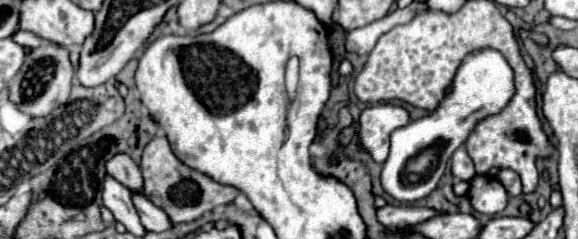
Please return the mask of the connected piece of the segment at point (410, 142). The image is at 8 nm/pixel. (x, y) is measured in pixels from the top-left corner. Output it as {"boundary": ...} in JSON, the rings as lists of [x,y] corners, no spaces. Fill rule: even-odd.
{"boundary":[[[483,49],[483,51],[475,51],[475,53],[467,55],[453,79],[453,87],[447,93],[445,101],[431,115],[417,119],[417,121],[409,121],[407,127],[399,127],[391,133],[391,151],[389,151],[389,157],[385,159],[383,171],[381,171],[381,185],[383,185],[385,193],[391,195],[399,203],[425,199],[437,187],[449,157],[467,139],[467,135],[471,133],[475,123],[487,115],[499,113],[509,103],[511,97],[513,97],[513,69],[509,67],[509,63],[505,61],[505,57],[499,51]]]}

